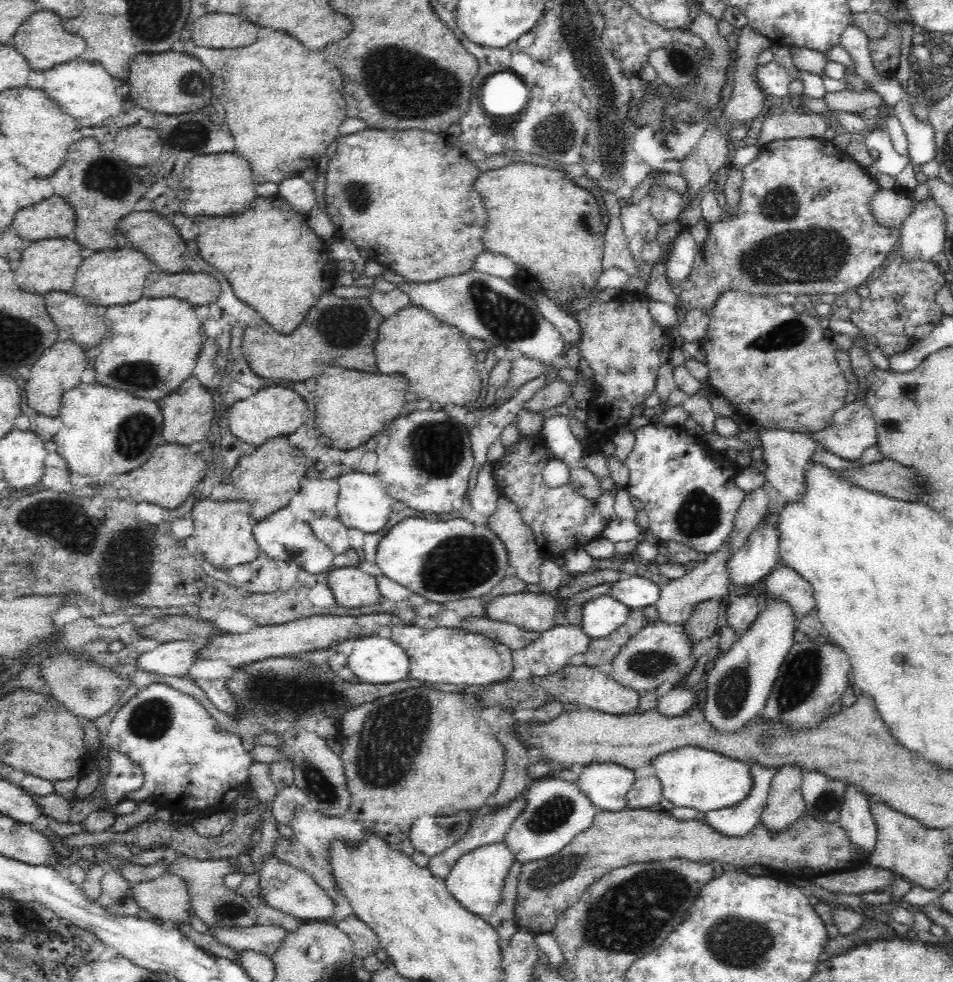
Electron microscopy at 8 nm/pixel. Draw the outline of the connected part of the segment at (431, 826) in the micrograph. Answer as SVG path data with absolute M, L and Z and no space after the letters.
M478 808L474 810L458 810L449 816L442 815L420 815L411 826L409 832L409 839L412 846L416 851L428 856L436 856L438 853L450 848L453 844L458 842L466 832L469 830L470 824L476 820L476 812Z

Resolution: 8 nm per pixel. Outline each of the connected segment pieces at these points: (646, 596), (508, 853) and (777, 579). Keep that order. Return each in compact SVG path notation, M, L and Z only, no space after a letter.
M640 572L628 579L618 579L610 584L608 595L622 602L630 610L652 606L658 600L659 585L648 579L648 573Z
M505 840L478 847L458 859L452 871L449 872L445 888L465 910L486 921L500 906L506 878L516 863L515 856Z
M778 565L766 576L764 582L768 598L784 601L794 613L793 620L800 620L815 610L815 596L808 581L794 569Z

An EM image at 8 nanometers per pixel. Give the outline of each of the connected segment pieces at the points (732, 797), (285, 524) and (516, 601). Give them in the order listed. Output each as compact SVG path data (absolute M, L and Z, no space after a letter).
M680 746L660 754L651 764L660 781L662 796L676 808L696 808L706 813L728 808L742 802L752 786L748 763L697 746Z
M288 507L270 514L268 518L257 522L253 528L253 534L259 544L260 551L263 551L270 559L275 561L287 563L294 561L310 574L324 572L332 564L335 557L330 548L314 536L310 526L306 522L299 522Z
M525 591L492 598L484 608L484 617L543 633L554 626L554 614L559 604L558 598L552 595Z

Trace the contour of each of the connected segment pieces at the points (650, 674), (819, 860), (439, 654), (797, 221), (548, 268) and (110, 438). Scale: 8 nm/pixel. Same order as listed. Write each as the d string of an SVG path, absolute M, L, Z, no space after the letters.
M658 618L654 622L641 628L620 650L615 654L612 665L612 678L622 686L631 687L639 693L655 691L664 682L670 682L672 686L683 684L689 673L697 666L698 657L694 657L692 649L694 642L689 639L683 625L668 624Z
M650 807L601 811L594 817L593 825L577 834L560 852L538 862L521 864L514 916L518 931L534 936L551 933L558 915L582 901L590 885L600 882L612 870L631 864L674 859L708 864L710 860L716 860L748 868L768 866L809 881L869 865L869 856L870 853L864 852L863 848L849 842L848 835L837 821L816 819L808 812L781 831L770 830L758 822L748 834L730 837L716 832L705 821L679 820L670 812L652 811Z
M415 624L396 625L391 628L389 639L408 655L408 678L424 681L429 686L464 688L474 685L482 688L490 682L507 679L514 671L509 647L463 628L424 629Z
M825 137L820 138L790 138L774 140L765 143L759 148L758 155L744 168L744 183L741 188L741 197L738 204L736 217L728 219L728 215L722 214L721 221L709 224L708 240L704 248L699 250L696 255L692 270L680 284L681 293L678 295L682 299L682 311L692 310L692 308L701 308L706 312L712 311L712 306L720 292L724 290L743 290L750 294L774 296L780 292L788 294L842 294L850 293L852 290L860 287L864 282L870 281L870 276L876 268L884 264L884 260L890 256L894 247L900 242L900 234L894 229L882 227L870 213L870 198L879 190L879 184L876 179L872 178L864 167L859 165L846 151L838 151L832 142Z
M508 164L479 173L475 191L484 200L488 224L484 244L524 268L516 279L521 289L533 287L556 304L586 296L602 274L606 220L596 199L562 178L560 171L532 164Z
M81 383L79 386L76 386L74 390L68 390L62 398L62 406L60 407L58 418L63 423L63 429L60 429L53 438L53 441L57 444L58 454L66 459L66 463L69 464L69 472L76 472L76 474L88 476L88 478L90 478L90 486L102 486L113 474L126 474L136 467L140 468L140 466L143 466L150 459L150 456L152 456L158 446L167 443L162 442L163 417L162 414L160 414L160 410L158 410L158 404L156 404L156 402L141 400L136 396L132 396L130 392L126 392L126 390L114 390L114 388L108 388L108 386L102 386L98 383L91 385Z

